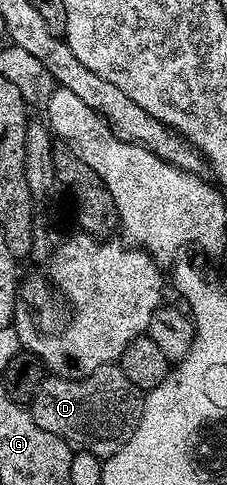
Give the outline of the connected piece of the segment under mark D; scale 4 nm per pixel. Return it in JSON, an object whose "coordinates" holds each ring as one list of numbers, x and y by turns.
{"coordinates":[[103,364,94,374,83,376,81,380,49,375,42,386,38,386,30,411,42,430,50,430,50,434,71,444,75,451,107,458,134,434,144,409,144,398,145,393,136,388,116,364]]}

